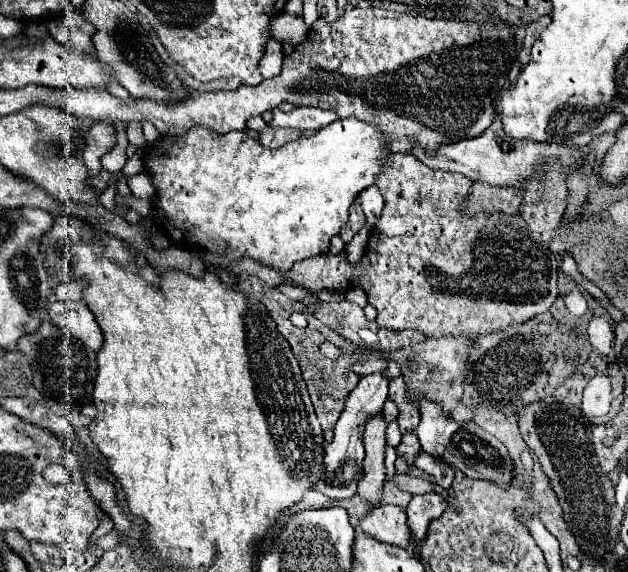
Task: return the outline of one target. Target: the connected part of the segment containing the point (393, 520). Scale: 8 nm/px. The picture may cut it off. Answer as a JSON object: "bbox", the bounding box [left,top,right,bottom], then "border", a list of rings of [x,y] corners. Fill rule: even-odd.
{"bbox":[361,504,413,548],"border":[[[381,504],[369,510],[367,516],[361,520],[361,528],[365,534],[385,544],[401,548],[409,548],[413,544],[413,540],[409,538],[407,514],[401,506],[395,504]]]}

